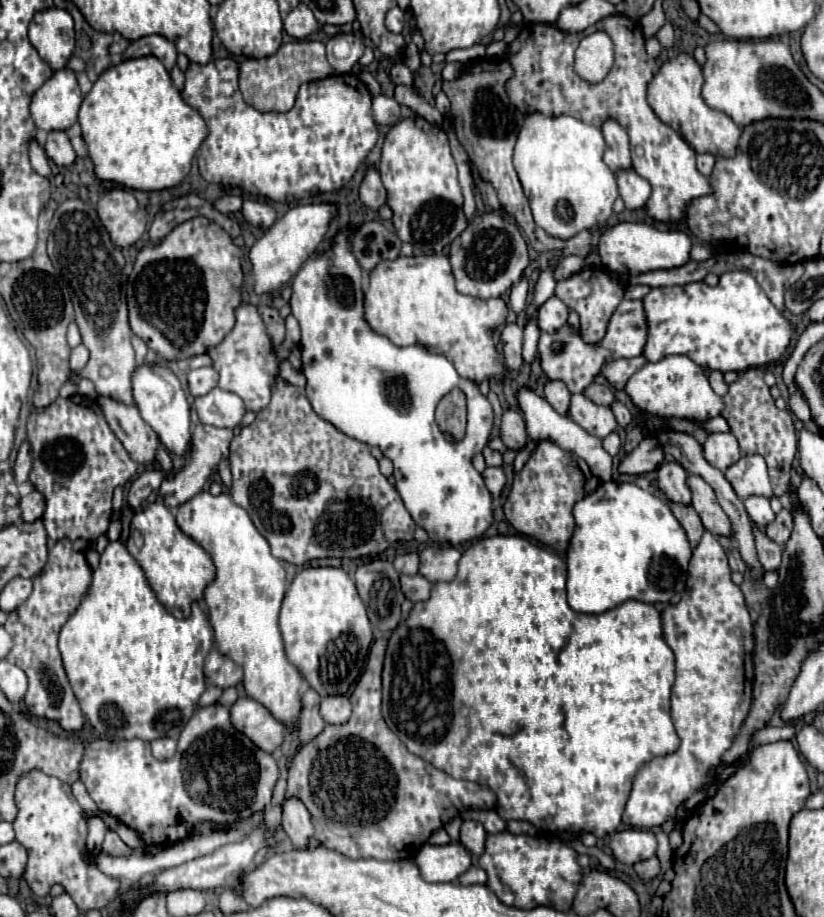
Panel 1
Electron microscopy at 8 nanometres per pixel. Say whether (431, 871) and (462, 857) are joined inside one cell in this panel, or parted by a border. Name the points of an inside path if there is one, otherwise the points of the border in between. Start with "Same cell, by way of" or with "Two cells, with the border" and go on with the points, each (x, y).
Same cell, by way of (438, 871), (456, 861)

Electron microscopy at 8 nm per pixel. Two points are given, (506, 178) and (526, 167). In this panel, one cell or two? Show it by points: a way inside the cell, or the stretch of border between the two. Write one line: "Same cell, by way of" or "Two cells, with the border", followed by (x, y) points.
Two cells, with the border (518, 178), (517, 172), (515, 171), (513, 165), (513, 149), (517, 141), (517, 134), (520, 131), (520, 128), (523, 126), (526, 116)

